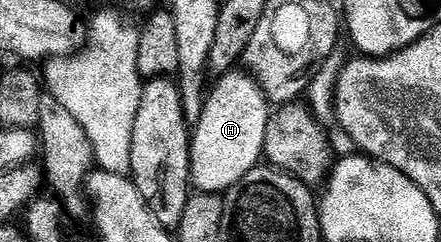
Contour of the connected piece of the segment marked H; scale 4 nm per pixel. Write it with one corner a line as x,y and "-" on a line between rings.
243,71
225,72
215,83
212,93
211,88
207,93
208,101
200,112
200,121
197,124
195,121
190,132
190,184
197,193
223,194
243,180
247,172
253,172
258,167
270,115
270,104
264,92

